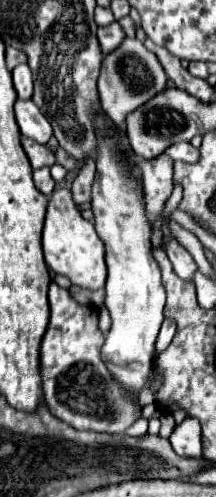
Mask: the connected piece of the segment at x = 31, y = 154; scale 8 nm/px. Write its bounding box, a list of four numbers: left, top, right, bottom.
[21,138,55,170]

